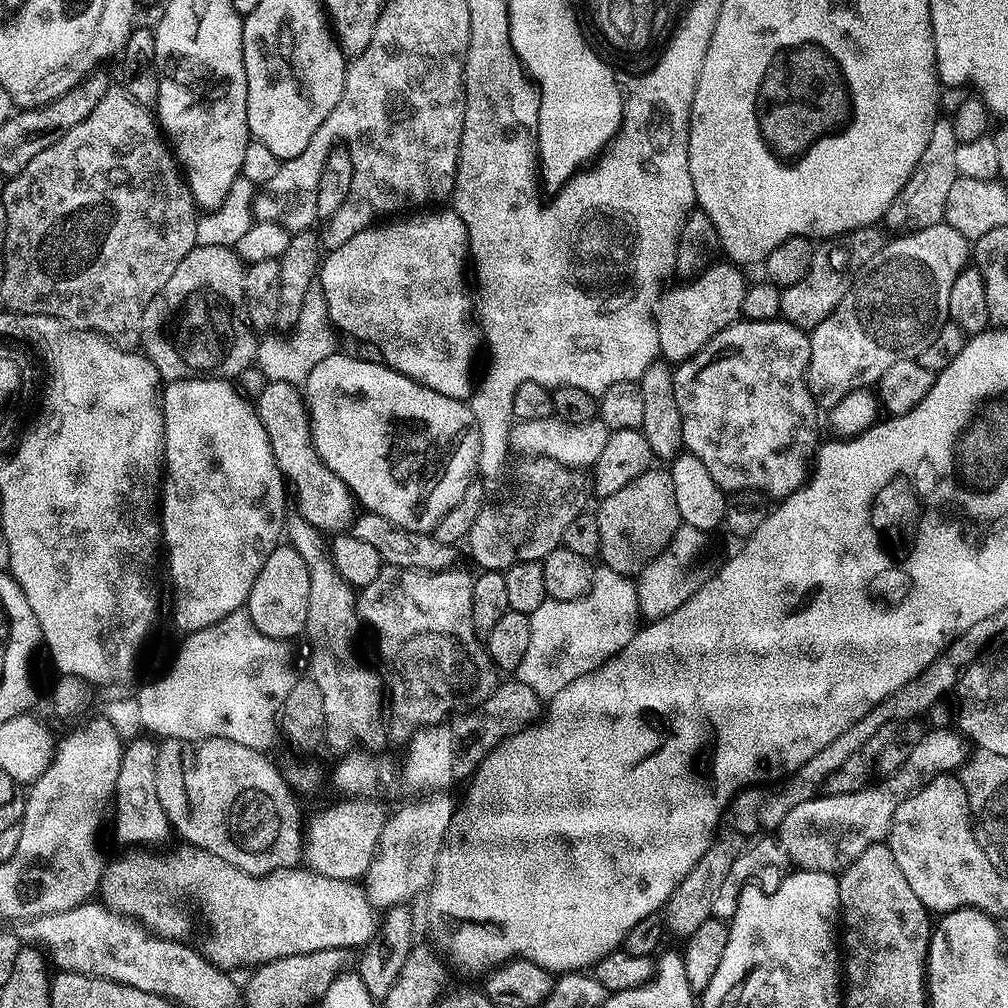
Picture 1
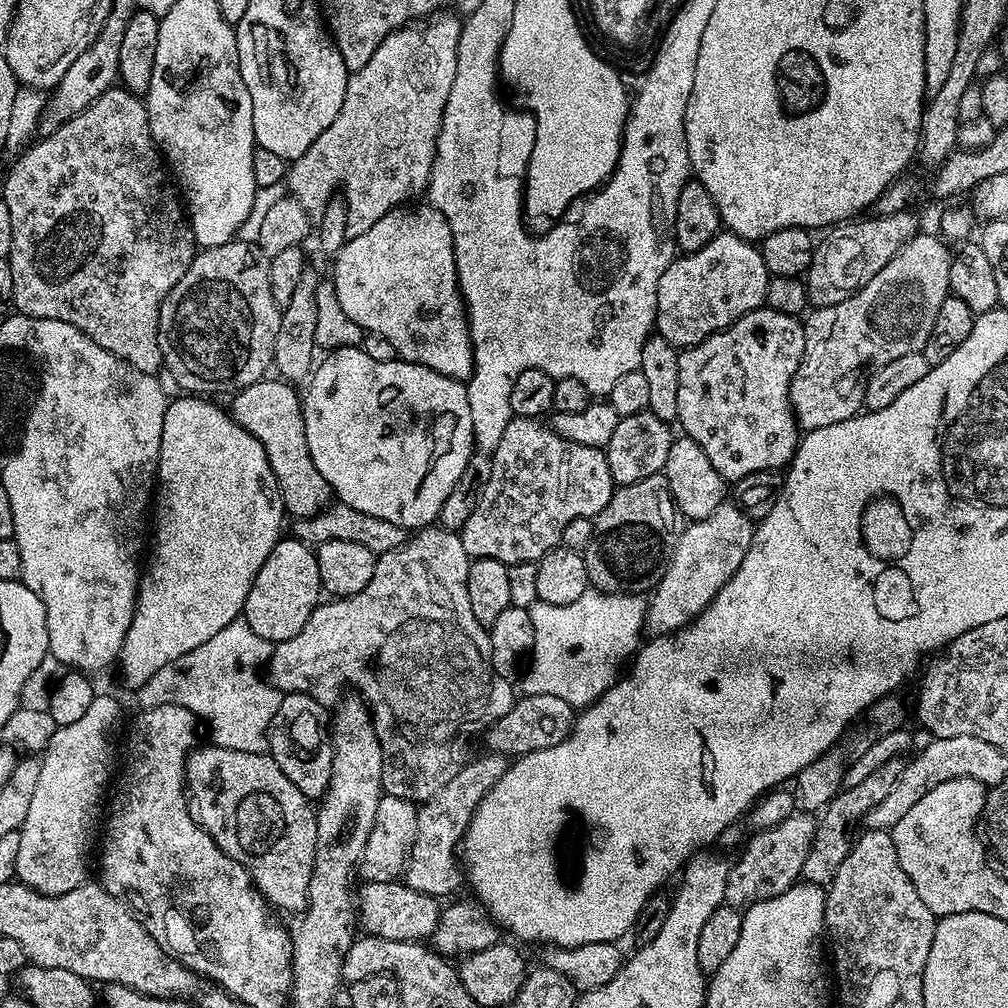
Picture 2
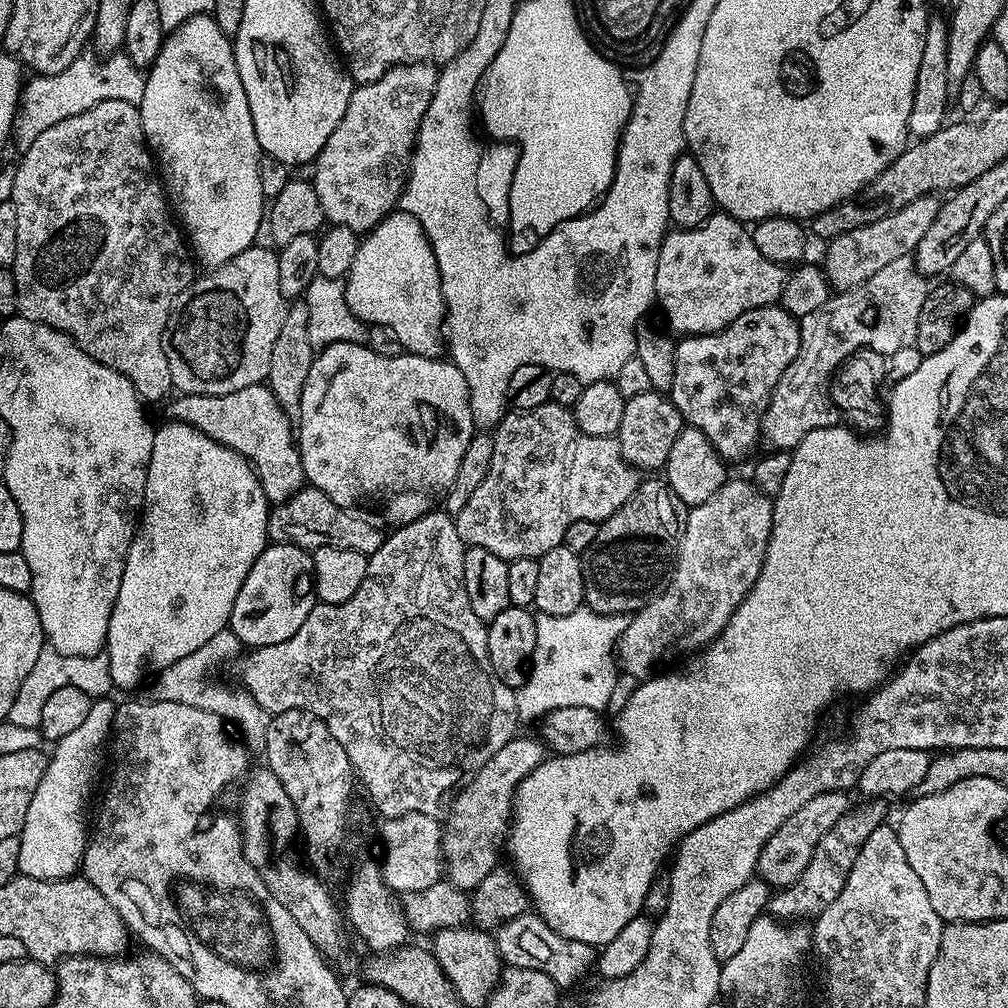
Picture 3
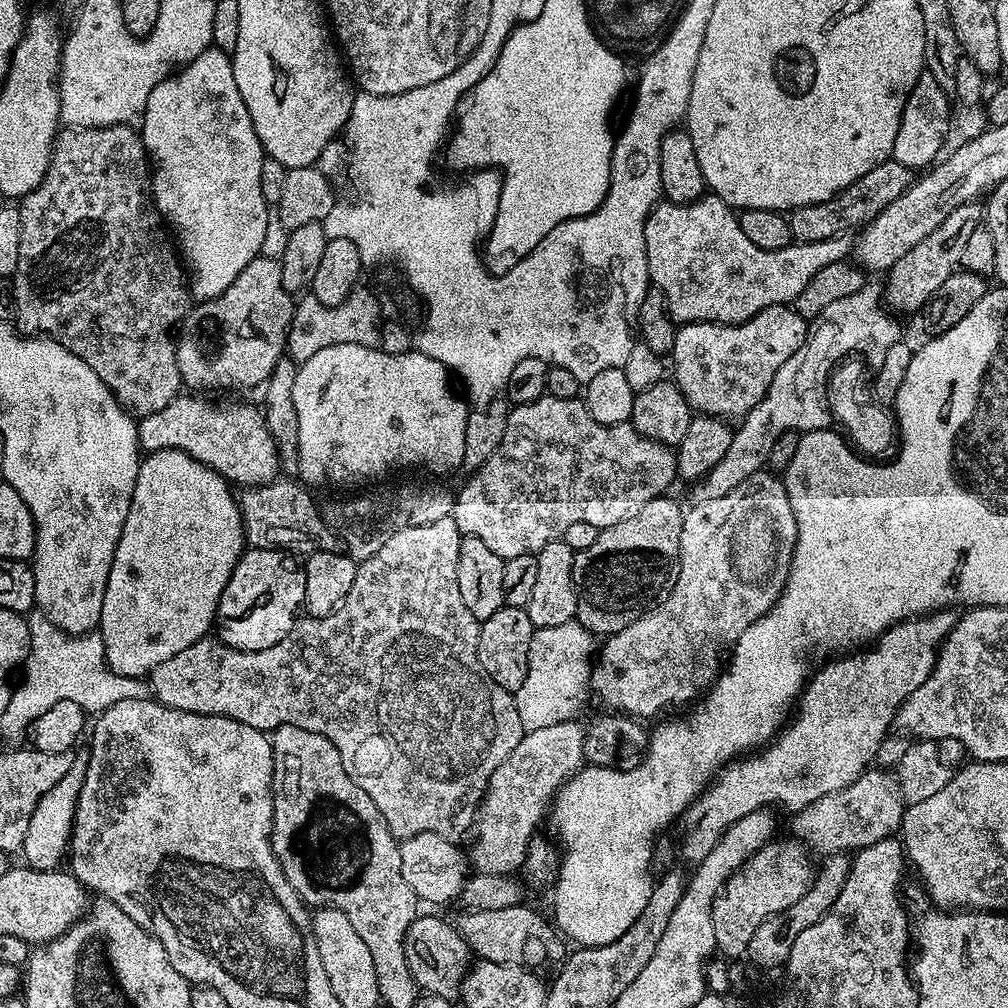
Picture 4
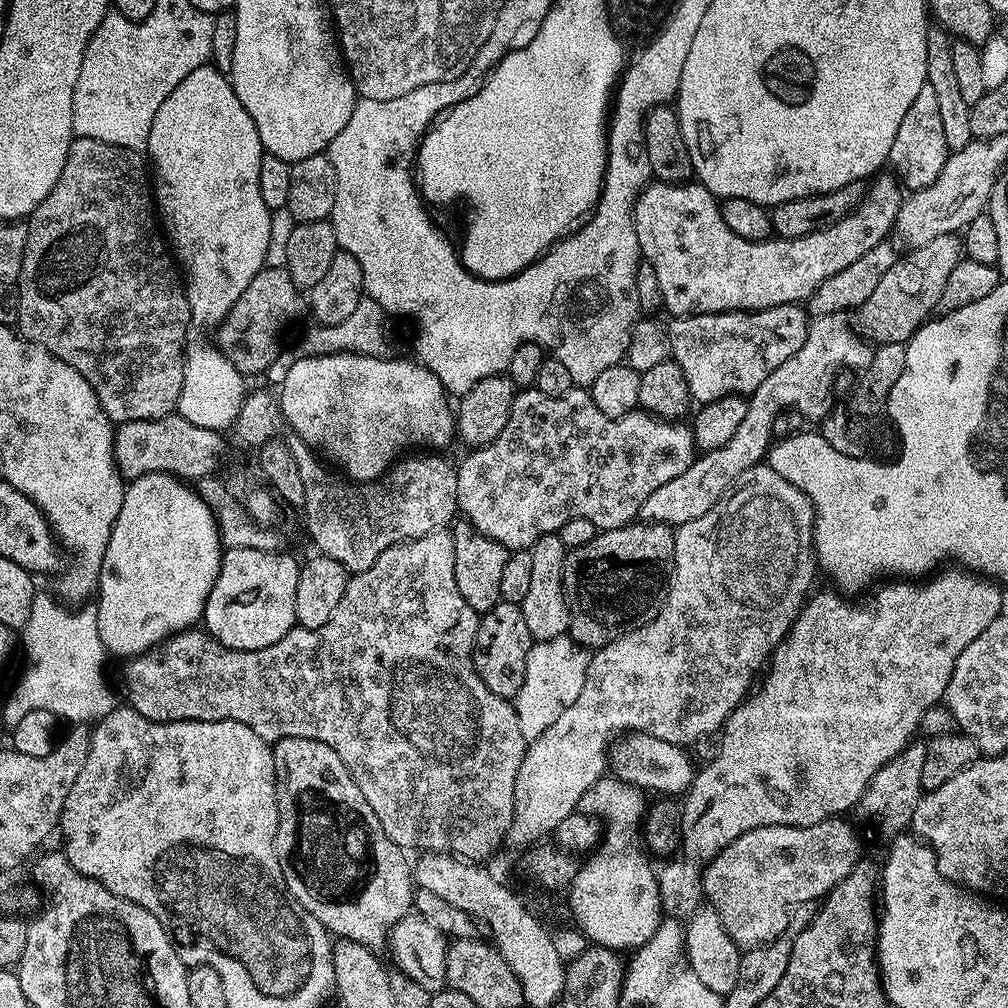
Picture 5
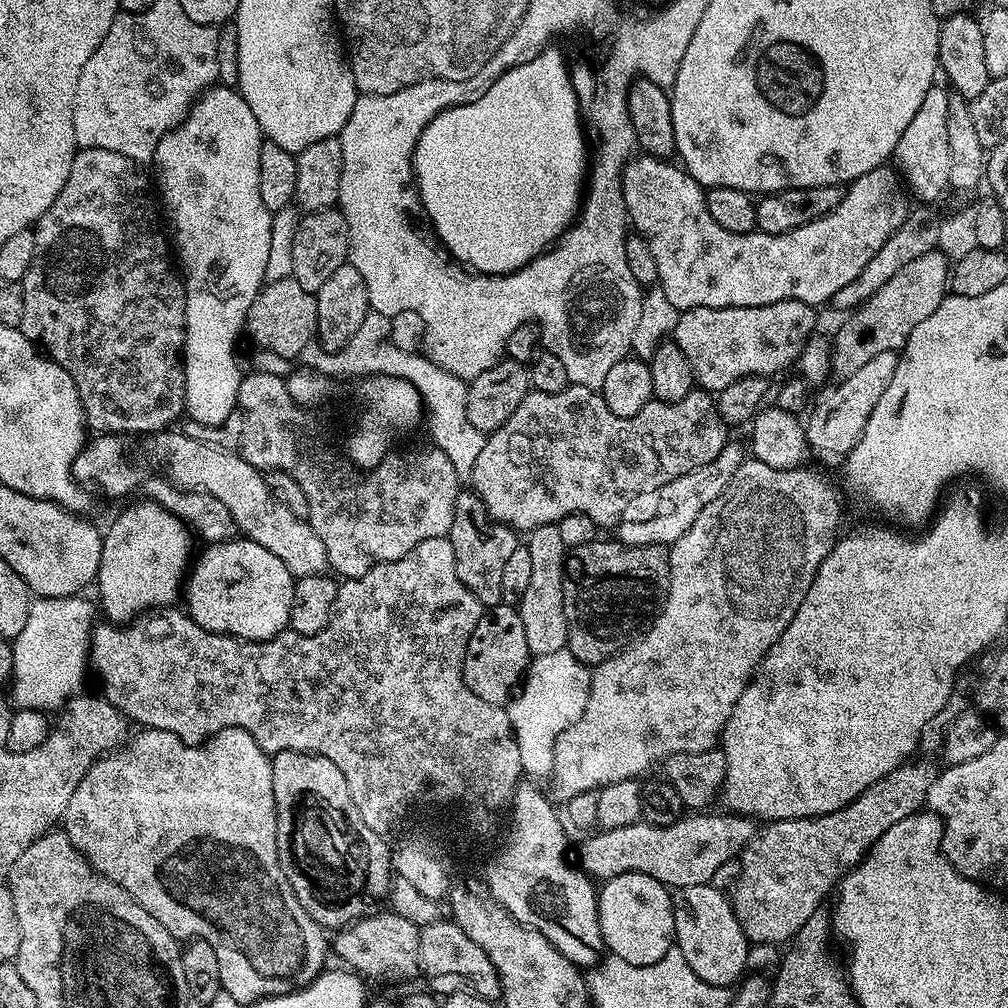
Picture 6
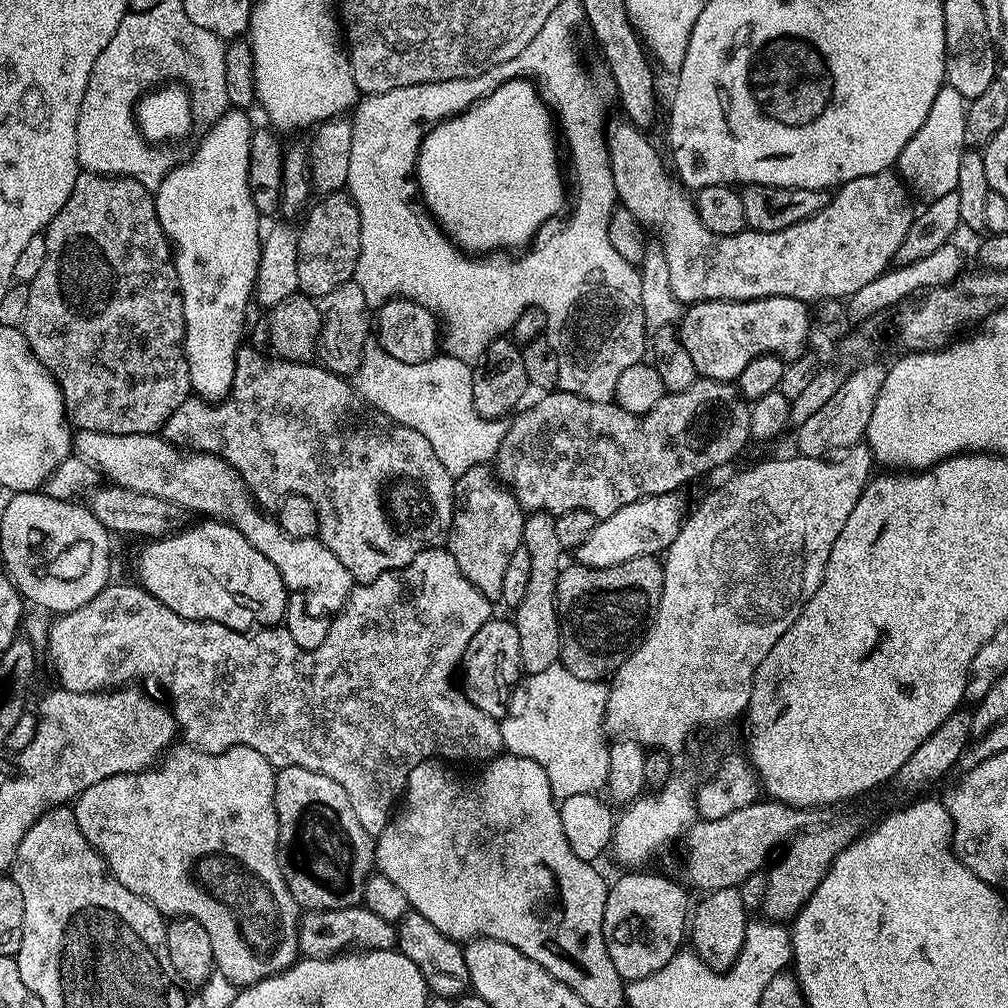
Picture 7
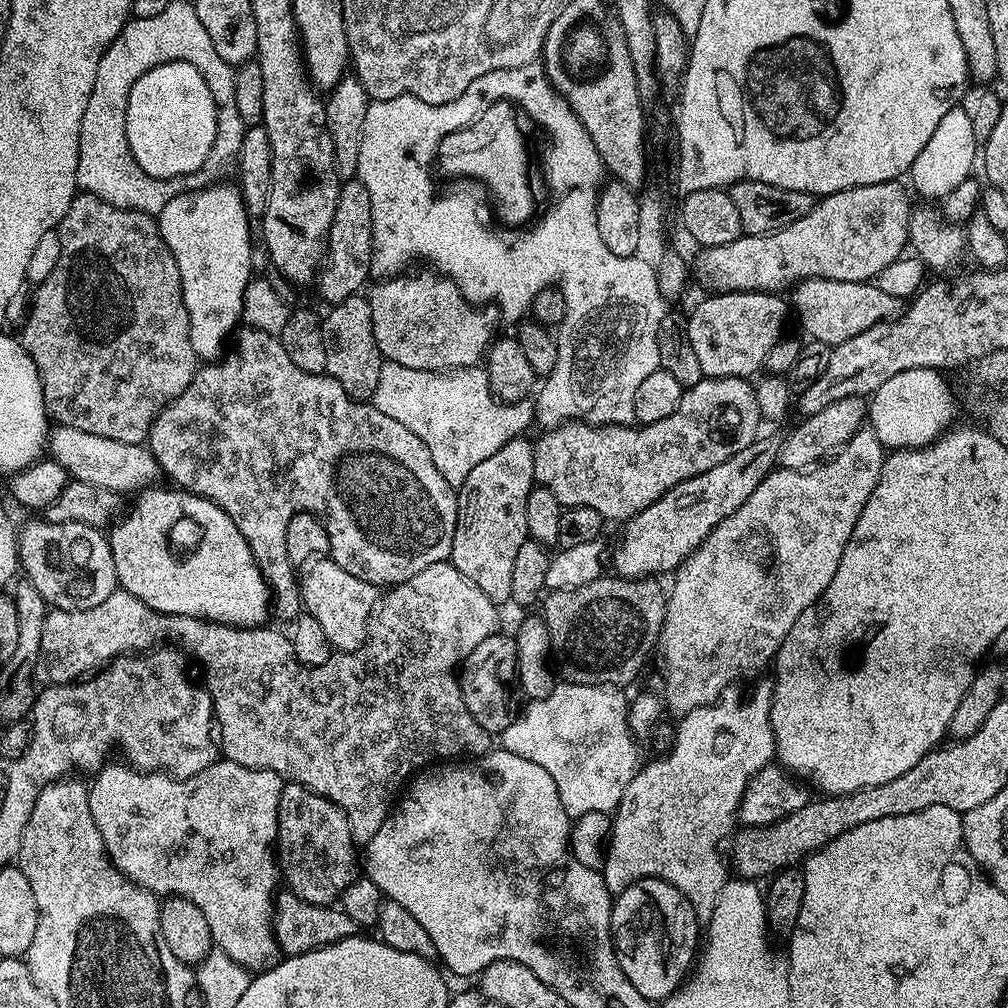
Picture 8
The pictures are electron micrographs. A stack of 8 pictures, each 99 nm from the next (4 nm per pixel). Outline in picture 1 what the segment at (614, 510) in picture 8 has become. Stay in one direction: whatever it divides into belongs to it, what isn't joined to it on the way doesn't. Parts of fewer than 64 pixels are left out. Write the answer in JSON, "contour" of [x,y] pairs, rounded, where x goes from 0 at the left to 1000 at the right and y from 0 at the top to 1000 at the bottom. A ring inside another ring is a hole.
{"contour":[[[521,451],[514,455],[508,465],[503,465],[504,477],[500,485],[492,493],[485,495],[474,510],[470,522],[466,522],[466,530],[462,537],[462,545],[473,560],[473,564],[481,567],[499,567],[514,558],[527,556],[539,557],[550,545],[560,539],[562,522],[573,514],[583,503],[583,488],[585,492],[585,476],[574,464],[552,458],[542,452]]]}

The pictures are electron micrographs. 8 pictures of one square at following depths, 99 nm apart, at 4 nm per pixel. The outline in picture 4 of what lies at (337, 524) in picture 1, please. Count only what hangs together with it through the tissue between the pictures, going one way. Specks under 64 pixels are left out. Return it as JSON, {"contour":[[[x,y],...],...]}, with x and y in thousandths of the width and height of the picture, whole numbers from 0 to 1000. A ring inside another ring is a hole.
{"contour":[[[197,392],[174,393],[161,407],[138,414],[135,433],[144,449],[181,446],[196,458],[207,460],[231,481],[242,484],[268,480],[279,471],[276,446],[272,446],[272,435],[268,435],[268,427],[264,427],[262,411],[257,404],[222,401],[213,405],[208,398],[197,397],[194,393]]]}

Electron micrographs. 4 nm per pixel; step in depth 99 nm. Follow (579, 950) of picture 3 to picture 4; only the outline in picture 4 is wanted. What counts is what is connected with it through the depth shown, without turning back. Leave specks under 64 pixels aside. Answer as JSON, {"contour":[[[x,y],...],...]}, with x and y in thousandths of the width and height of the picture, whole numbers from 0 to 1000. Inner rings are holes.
{"contour":[[[518,896],[502,899],[502,903],[474,903],[473,905],[460,903],[457,904],[456,910],[451,910],[450,916],[458,931],[463,934],[465,941],[475,951],[529,962],[555,961],[562,951],[561,930],[543,908],[540,910],[538,906],[524,900],[523,896]]]}

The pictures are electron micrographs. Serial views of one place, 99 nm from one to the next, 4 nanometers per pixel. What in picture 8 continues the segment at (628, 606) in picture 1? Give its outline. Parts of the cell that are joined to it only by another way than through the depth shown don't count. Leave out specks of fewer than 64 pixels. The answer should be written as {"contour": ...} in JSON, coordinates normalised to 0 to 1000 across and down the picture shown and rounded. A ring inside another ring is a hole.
{"contour":[[[553,678],[543,692],[527,695],[525,702],[517,710],[515,707],[498,728],[498,741],[502,745],[534,756],[550,772],[558,800],[568,811],[586,806],[610,807],[621,780],[633,765],[631,734],[623,718],[624,695],[615,687],[618,686],[614,682],[598,679]]]}

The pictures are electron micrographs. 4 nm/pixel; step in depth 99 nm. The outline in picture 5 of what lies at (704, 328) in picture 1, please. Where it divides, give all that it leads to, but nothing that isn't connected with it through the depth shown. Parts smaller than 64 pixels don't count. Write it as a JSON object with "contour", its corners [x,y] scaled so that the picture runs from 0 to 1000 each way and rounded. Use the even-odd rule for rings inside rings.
{"contour":[[[877,169],[864,176],[857,192],[857,197],[853,199],[853,203],[850,204],[849,209],[845,210],[839,216],[835,216],[835,220],[823,224],[818,230],[800,232],[796,236],[788,236],[787,238],[763,236],[756,240],[740,240],[740,236],[732,236],[732,232],[728,232],[728,228],[724,228],[724,224],[720,224],[720,220],[716,220],[714,198],[707,194],[704,188],[700,188],[697,183],[693,181],[684,181],[682,183],[644,181],[640,183],[635,190],[635,194],[631,198],[631,203],[627,205],[627,219],[629,220],[629,228],[633,232],[635,253],[642,262],[649,264],[649,273],[653,276],[653,284],[657,284],[659,306],[662,309],[667,309],[666,313],[668,314],[712,312],[713,310],[751,310],[752,308],[760,308],[764,304],[794,302],[795,300],[802,299],[804,292],[808,292],[808,288],[812,288],[812,284],[815,284],[817,278],[827,276],[827,272],[832,272],[835,268],[839,268],[839,264],[843,264],[849,257],[855,256],[855,252],[860,252],[862,248],[867,248],[867,244],[878,241],[886,233],[889,217],[891,216],[891,208],[895,204],[897,195],[898,191],[895,189],[890,176],[884,170]]]}

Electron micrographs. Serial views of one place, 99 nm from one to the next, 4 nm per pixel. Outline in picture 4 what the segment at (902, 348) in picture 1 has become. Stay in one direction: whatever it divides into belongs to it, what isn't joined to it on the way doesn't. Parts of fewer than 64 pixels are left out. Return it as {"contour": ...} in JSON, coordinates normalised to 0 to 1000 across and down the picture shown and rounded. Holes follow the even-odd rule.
{"contour":[[[858,281],[851,292],[843,292],[843,296],[834,296],[832,300],[819,304],[815,312],[804,318],[796,343],[792,343],[792,347],[788,347],[788,351],[776,359],[776,367],[768,371],[768,379],[764,379],[764,387],[760,387],[756,399],[752,399],[752,403],[748,403],[748,407],[744,407],[733,418],[716,458],[712,458],[708,466],[686,481],[686,495],[693,498],[724,490],[732,478],[740,478],[744,470],[755,467],[761,461],[764,442],[768,442],[777,429],[797,431],[821,425],[827,417],[820,397],[822,370],[828,362],[846,351],[866,349],[869,355],[876,355],[883,343],[895,337],[893,321],[888,316],[892,317],[875,301],[872,281]]]}

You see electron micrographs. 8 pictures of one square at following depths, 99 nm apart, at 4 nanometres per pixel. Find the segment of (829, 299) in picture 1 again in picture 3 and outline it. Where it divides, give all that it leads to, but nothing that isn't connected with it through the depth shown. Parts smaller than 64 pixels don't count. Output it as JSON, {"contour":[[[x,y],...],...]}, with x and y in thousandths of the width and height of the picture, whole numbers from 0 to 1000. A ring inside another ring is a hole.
{"contour":[[[913,194],[903,204],[895,204],[895,208],[887,208],[887,212],[879,212],[879,216],[871,216],[871,220],[863,220],[863,224],[855,224],[852,228],[843,228],[843,232],[835,232],[831,236],[820,239],[815,265],[821,275],[822,283],[830,291],[841,290],[845,286],[855,284],[871,268],[883,264],[890,256],[905,254],[911,240],[919,228],[923,228],[923,220],[931,212],[934,199],[929,194]]]}

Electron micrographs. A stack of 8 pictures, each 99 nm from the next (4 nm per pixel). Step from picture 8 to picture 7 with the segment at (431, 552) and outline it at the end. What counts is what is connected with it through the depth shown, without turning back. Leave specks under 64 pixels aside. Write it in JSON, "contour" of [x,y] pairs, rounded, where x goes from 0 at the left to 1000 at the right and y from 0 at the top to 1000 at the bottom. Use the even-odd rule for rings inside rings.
{"contour":[[[245,347],[235,349],[230,385],[226,388],[226,392],[221,397],[213,399],[207,399],[201,395],[183,397],[181,403],[177,403],[177,407],[173,407],[173,411],[169,411],[169,415],[164,419],[161,426],[163,436],[194,450],[217,452],[240,473],[242,481],[246,483],[251,496],[258,501],[259,505],[277,505],[279,496],[284,492],[302,492],[310,496],[312,502],[319,509],[320,527],[330,528],[331,531],[337,532],[335,548],[341,561],[345,563],[345,566],[350,569],[365,567],[363,569],[365,575],[389,567],[392,563],[403,562],[415,549],[422,548],[425,544],[439,541],[444,529],[448,526],[448,507],[452,505],[452,491],[450,490],[450,473],[444,469],[442,462],[438,462],[438,458],[435,458],[435,450],[431,450],[431,442],[427,442],[427,438],[423,438],[423,435],[419,435],[415,427],[407,427],[403,423],[393,421],[362,401],[342,374],[331,371],[313,359],[283,357],[273,351],[263,349],[245,349]]]}

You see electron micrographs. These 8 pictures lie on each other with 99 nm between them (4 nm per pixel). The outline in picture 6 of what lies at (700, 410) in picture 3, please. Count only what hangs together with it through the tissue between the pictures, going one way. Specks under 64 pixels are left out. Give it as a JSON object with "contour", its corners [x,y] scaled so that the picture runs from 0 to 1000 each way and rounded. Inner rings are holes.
{"contour":[[[777,298],[760,304],[747,306],[681,306],[673,315],[673,323],[669,330],[669,340],[685,355],[687,370],[690,381],[703,391],[712,391],[724,383],[724,379],[732,379],[732,375],[741,373],[769,374],[769,369],[791,360],[802,338],[807,336],[810,325],[811,307],[800,300]]]}

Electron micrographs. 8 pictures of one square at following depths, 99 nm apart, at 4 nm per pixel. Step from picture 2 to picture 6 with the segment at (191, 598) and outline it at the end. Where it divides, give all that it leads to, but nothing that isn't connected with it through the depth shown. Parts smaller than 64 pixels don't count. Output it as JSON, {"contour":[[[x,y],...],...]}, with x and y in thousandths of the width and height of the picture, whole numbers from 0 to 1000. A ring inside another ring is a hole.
{"contour":[[[149,496],[133,500],[124,508],[117,509],[107,528],[105,524],[102,529],[99,564],[93,576],[94,582],[99,582],[97,599],[99,603],[103,602],[103,607],[107,610],[104,612],[112,618],[123,619],[148,605],[174,600],[178,591],[180,594],[181,584],[185,579],[184,571],[188,563],[188,553],[191,551],[190,536],[192,537],[192,532],[187,521],[180,519],[173,510],[169,510],[159,501],[153,501]]]}

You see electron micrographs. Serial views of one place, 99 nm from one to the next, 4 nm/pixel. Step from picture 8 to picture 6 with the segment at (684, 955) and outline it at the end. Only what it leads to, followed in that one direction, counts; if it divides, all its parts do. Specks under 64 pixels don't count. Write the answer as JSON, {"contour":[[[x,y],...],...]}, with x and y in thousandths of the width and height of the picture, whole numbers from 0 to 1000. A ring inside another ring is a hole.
{"contour":[[[622,865],[598,874],[593,885],[593,911],[600,941],[629,958],[645,958],[668,943],[668,892],[668,886],[657,875],[641,867]]]}

